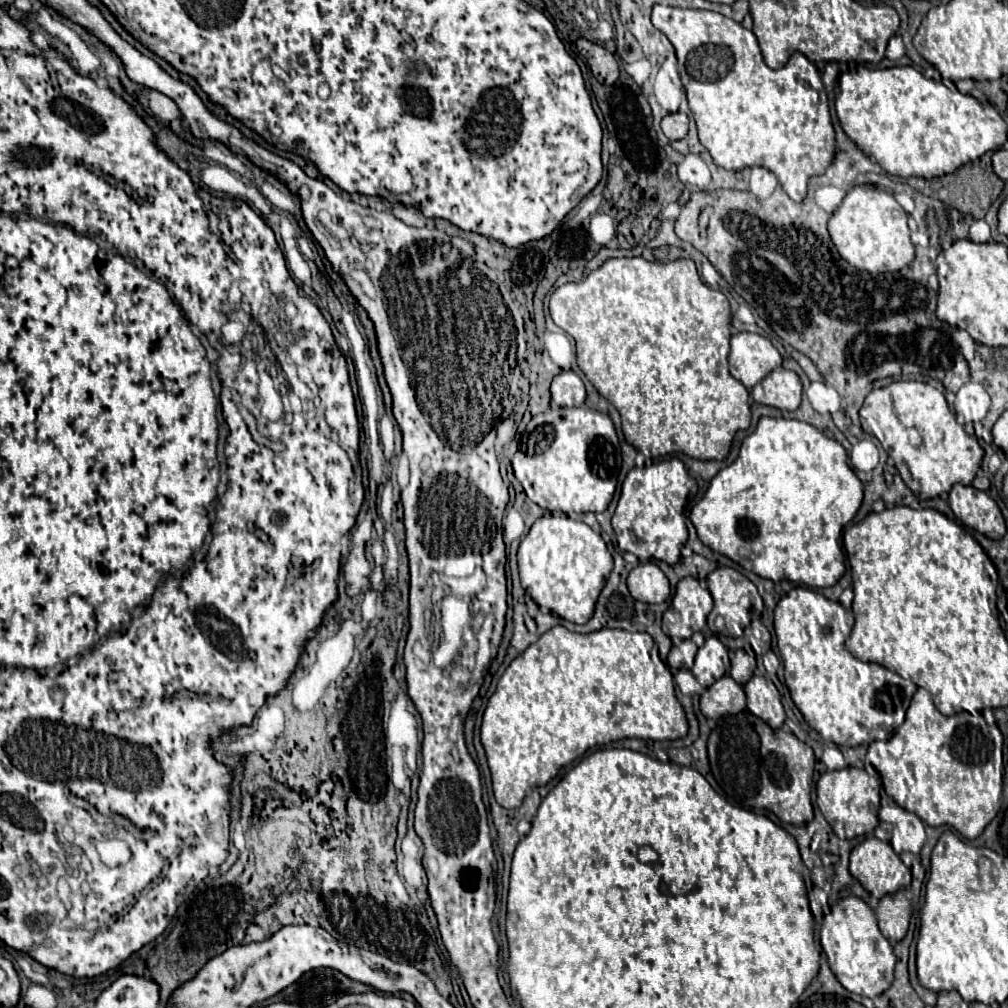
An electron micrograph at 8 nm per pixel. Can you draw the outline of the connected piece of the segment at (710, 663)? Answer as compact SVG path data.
M717 636L705 638L705 644L697 650L693 674L703 688L709 688L717 678L721 678L729 668L727 648L721 644Z

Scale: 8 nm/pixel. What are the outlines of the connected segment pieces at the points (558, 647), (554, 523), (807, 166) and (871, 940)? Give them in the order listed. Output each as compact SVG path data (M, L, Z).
M553 626L549 632L545 632L537 642L533 642L533 646L529 646L529 650L521 652L503 672L495 694L489 698L489 704L485 708L483 714L483 724L481 724L481 744L485 748L487 754L487 764L491 770L491 780L493 780L493 794L499 806L503 808L519 808L525 794L537 786L545 786L549 780L553 780L557 776L557 772L571 764L575 758L583 756L589 748L595 748L599 744L607 744L613 740L621 740L621 738L643 738L643 740L677 740L687 736L687 718L685 712L675 696L675 684L673 684L673 676L667 670L667 666L661 662L659 652L653 638L647 632L627 632L627 630L619 630L619 628L601 628L597 632L589 632L589 634L575 634L569 632L565 626Z
M545 514L533 522L529 534L519 544L517 560L519 560L521 584L525 586L525 592L539 606L549 608L551 612L575 624L585 624L593 616L595 600L599 592L603 590L607 576L613 570L613 556L607 550L603 538L593 528L589 528L585 522L571 520L569 516L557 516L557 514Z
M655 4L651 22L669 38L677 52L679 76L699 128L699 140L713 156L713 162L725 170L763 166L777 176L781 188L793 200L803 200L809 178L823 174L835 158L835 130L831 124L827 94L815 64L801 52L795 52L783 68L771 70L763 62L755 34L733 18L725 18L717 12Z
M847 896L831 908L821 926L821 946L833 974L849 992L875 998L891 986L897 958L889 940L877 928L875 912L861 898Z

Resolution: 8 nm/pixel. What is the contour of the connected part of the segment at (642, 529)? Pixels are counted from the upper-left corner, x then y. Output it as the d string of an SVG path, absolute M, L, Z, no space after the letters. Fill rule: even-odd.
M679 458L651 464L643 470L639 468L629 470L615 510L617 520L613 520L617 546L623 552L635 554L639 560L663 560L669 566L677 564L681 548L687 542L687 526L685 526L687 502L695 494L697 484L687 474Z

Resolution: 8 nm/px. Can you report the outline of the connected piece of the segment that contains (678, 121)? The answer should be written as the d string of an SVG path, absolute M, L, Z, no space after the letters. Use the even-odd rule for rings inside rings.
M681 112L667 114L661 122L661 128L663 128L663 132L669 140L681 140L681 138L687 136L689 118L687 118L687 114L681 114Z

